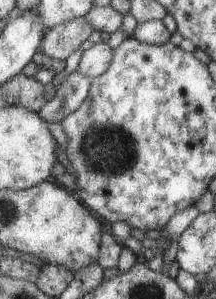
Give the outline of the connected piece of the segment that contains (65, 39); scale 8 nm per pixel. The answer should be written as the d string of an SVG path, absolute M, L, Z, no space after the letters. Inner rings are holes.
M84 17L73 18L48 30L42 39L40 50L54 60L65 61L88 40L94 30Z

